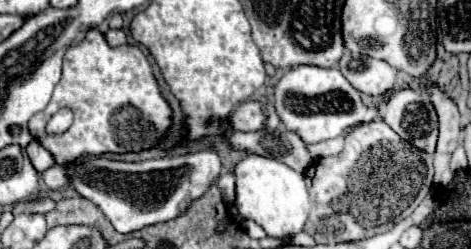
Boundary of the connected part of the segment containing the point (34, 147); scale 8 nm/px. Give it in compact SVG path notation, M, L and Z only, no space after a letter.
M31 140L25 150L27 150L27 154L29 154L31 164L37 168L39 174L41 174L45 168L53 166L53 156L49 156L49 152L47 152L37 140Z

